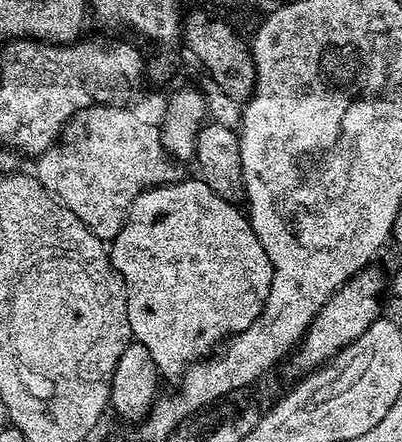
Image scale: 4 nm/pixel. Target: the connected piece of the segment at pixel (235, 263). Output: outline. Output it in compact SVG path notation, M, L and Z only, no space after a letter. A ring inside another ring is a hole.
M193 178L150 186L140 193L132 202L123 228L108 247L110 263L126 285L132 339L146 346L163 380L181 380L191 363L207 358L226 340L248 329L260 317L272 285L272 261L268 261L268 253L264 253L249 218L243 212L241 215L231 200L212 193L201 178Z

